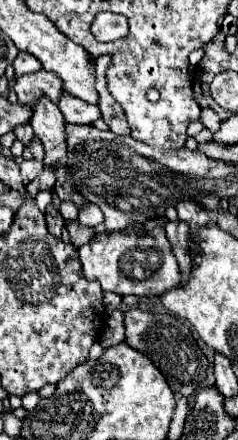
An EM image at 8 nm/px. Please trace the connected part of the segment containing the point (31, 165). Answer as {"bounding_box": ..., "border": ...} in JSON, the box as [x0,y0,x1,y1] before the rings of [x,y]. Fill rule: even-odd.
{"bounding_box":[20,160,44,184],"border":[[[22,160],[22,164],[20,164],[20,174],[22,174],[22,180],[24,180],[24,184],[30,184],[40,172],[42,172],[42,168],[44,168],[44,164],[42,164],[42,160]]]}

